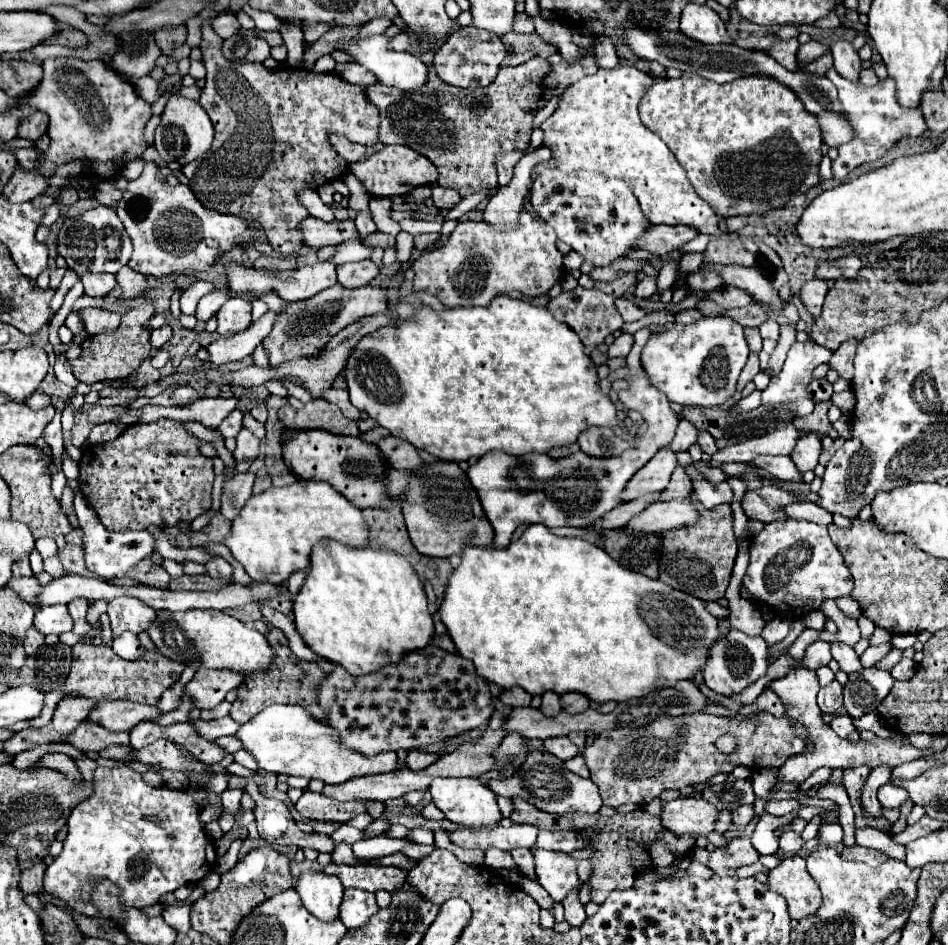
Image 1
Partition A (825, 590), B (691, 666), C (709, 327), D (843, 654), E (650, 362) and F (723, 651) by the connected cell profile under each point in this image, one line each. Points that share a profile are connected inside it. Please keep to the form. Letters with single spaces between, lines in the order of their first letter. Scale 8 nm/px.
A
B
C E
D
F

